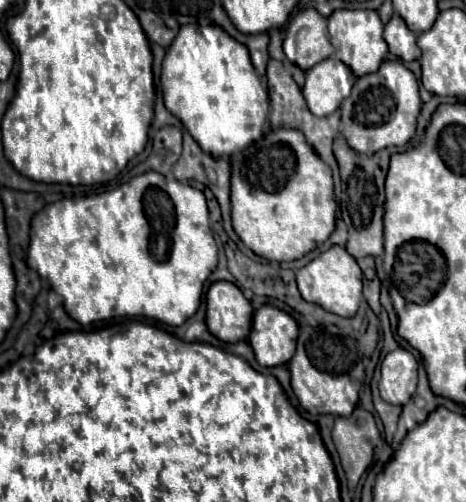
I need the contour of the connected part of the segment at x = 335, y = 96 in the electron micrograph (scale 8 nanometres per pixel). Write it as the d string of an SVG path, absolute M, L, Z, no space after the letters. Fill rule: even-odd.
M337 57L323 59L317 67L311 67L305 73L303 97L307 107L317 117L327 117L339 109L341 101L351 95L351 87L355 83L353 71L345 67Z

